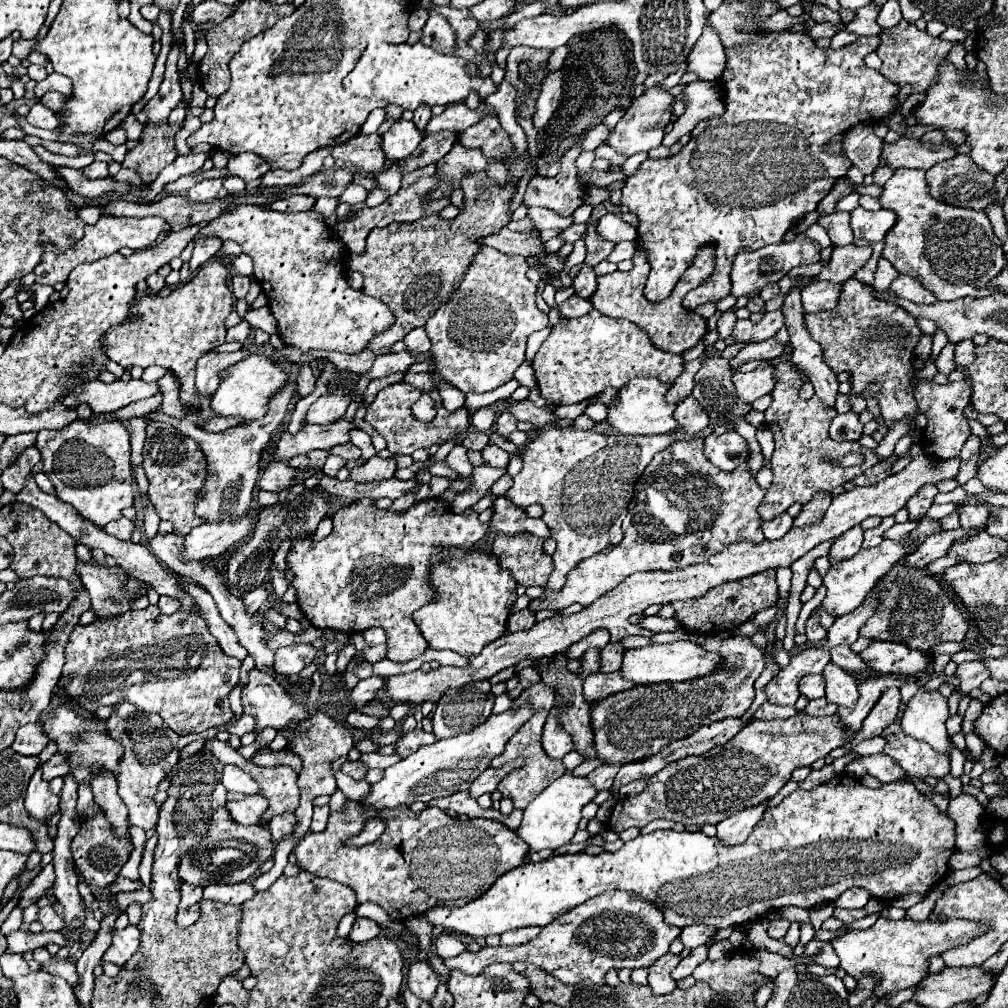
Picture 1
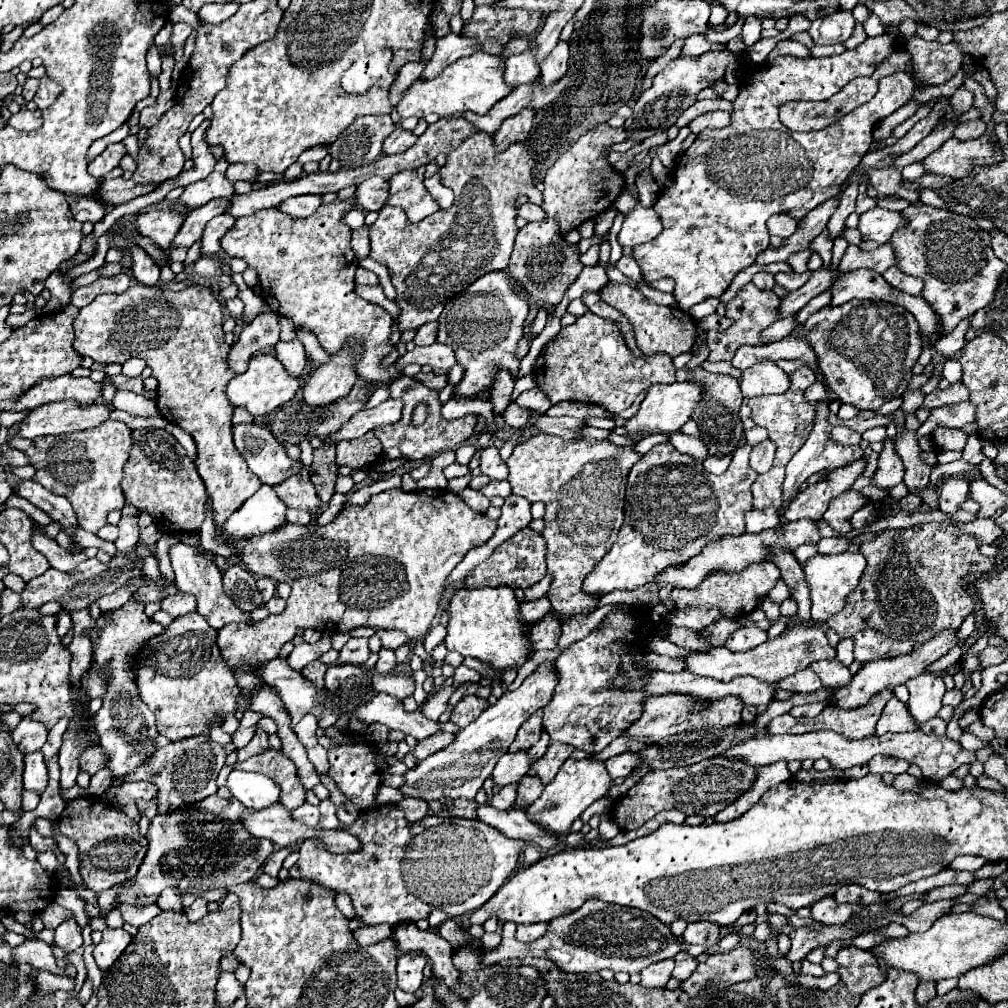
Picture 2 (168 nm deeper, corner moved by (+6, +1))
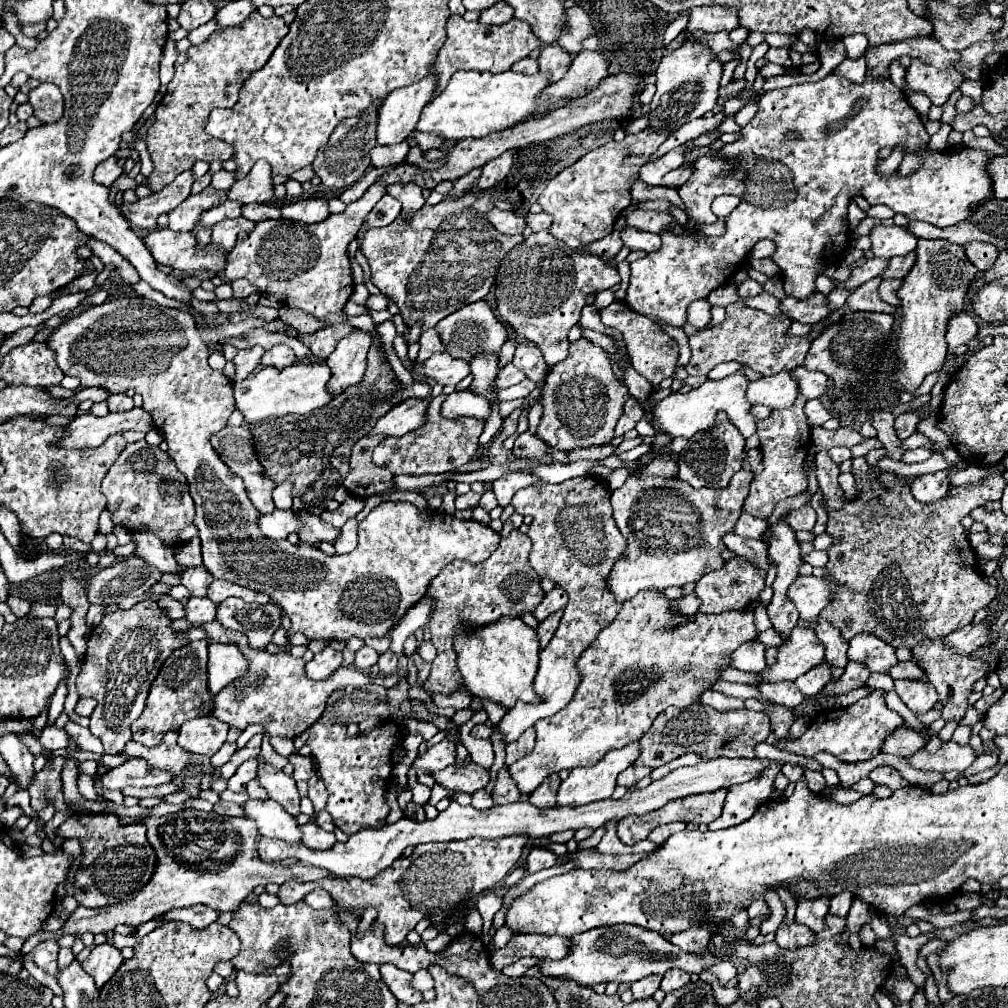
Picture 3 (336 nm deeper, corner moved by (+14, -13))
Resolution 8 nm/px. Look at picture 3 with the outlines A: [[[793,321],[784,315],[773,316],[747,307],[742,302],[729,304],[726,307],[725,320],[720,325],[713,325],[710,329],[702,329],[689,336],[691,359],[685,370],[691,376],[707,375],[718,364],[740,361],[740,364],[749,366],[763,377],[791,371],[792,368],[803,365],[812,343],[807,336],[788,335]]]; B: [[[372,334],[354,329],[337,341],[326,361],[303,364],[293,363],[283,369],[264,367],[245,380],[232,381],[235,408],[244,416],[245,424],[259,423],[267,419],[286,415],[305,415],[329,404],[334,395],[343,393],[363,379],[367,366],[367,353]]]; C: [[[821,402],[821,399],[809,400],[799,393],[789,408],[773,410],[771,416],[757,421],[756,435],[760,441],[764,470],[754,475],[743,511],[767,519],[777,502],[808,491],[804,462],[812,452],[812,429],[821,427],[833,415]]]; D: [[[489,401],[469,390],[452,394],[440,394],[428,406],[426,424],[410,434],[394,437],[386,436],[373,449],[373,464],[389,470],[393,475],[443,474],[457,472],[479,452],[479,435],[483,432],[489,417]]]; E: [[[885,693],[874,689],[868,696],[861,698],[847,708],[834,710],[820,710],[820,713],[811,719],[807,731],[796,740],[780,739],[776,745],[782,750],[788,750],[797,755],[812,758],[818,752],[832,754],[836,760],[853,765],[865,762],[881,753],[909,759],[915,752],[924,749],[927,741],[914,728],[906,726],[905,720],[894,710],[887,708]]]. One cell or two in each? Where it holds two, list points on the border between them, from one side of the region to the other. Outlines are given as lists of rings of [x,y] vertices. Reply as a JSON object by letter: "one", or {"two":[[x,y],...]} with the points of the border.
{"A":"one","B":{"two":[[326,361],[331,370],[327,388],[334,394]]},"C":{"two":[[808,399],[804,404],[803,412],[807,424],[812,428]]},"D":{"two":[[447,395],[441,405],[441,413],[445,417],[480,416],[485,419]]},"E":{"two":[[905,725],[896,729],[883,742],[882,750]]}}

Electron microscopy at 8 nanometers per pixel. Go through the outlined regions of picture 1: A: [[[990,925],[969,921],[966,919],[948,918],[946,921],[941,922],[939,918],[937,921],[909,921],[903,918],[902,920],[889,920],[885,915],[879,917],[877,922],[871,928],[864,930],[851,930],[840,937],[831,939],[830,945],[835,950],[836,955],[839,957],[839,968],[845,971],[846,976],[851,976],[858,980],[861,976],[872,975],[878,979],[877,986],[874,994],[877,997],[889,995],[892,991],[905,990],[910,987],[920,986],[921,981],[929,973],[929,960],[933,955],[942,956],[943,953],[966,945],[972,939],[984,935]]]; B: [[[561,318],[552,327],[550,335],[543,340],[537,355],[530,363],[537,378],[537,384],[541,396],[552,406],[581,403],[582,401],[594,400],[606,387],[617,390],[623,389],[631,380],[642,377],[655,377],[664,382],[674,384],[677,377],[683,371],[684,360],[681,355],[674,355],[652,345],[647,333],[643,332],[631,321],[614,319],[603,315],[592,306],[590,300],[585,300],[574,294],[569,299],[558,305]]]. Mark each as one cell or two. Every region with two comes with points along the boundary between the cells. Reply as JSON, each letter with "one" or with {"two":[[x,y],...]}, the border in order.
{"A":"one","B":{"two":[[593,307],[581,316],[562,317]]}}

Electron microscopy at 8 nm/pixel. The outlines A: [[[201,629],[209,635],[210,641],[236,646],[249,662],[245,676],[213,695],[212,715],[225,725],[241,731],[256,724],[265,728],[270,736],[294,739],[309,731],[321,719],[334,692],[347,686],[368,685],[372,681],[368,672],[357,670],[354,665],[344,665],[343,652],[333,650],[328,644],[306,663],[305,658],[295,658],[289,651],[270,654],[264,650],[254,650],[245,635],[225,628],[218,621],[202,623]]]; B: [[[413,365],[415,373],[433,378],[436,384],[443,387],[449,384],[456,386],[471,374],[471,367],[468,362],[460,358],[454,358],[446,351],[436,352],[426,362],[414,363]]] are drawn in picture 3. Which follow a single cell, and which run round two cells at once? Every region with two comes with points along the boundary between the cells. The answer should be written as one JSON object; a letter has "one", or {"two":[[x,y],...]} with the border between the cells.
{"A":{"two":[[306,663],[304,666],[305,672],[311,678],[318,680],[331,676],[344,665]]},"B":"one"}

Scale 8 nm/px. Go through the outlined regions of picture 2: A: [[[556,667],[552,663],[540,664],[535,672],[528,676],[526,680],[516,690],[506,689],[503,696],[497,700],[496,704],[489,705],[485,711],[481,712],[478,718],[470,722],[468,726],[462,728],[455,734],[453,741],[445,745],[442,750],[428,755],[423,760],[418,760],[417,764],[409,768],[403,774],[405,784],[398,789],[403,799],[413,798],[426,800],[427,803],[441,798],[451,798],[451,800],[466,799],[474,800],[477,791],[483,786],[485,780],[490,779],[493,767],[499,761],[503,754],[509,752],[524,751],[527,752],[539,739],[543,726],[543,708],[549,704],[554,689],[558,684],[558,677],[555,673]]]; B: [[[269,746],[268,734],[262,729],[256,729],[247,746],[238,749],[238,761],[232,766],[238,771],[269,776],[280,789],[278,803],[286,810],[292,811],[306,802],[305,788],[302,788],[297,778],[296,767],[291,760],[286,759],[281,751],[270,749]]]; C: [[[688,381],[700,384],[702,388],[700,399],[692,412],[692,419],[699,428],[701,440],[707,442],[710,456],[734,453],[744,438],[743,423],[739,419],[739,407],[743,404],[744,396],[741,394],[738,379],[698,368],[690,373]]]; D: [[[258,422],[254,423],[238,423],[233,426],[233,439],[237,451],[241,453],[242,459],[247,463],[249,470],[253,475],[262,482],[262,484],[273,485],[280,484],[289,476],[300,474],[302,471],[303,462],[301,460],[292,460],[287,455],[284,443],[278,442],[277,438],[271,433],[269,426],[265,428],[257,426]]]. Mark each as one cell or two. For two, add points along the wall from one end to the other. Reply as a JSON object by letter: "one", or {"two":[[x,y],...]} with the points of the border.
{"A":{"two":[[541,709],[537,709],[518,728],[508,745],[508,750]]},"B":{"two":[[270,749],[254,755],[238,761]]},"C":"one","D":"one"}

